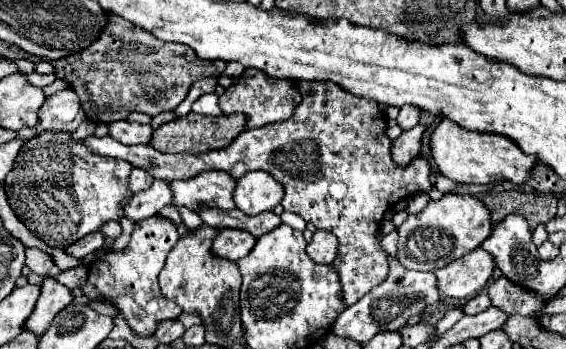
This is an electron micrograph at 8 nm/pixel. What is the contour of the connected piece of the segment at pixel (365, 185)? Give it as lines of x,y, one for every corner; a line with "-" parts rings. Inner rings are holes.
296,82
296,88
300,94
304,94
304,98
294,108
294,116
290,120
256,130
244,130
228,146
204,154
164,154
152,150
150,146
124,146
108,136
104,138
88,136
80,140
80,144
84,144
94,154
126,160
134,168
148,172
154,180
166,180
166,182
188,180
206,170
222,170
236,180
252,170
264,170
272,174
274,180
284,186
284,198
280,202
284,210
302,216
306,222
312,222
318,230
328,230
338,238
340,242
338,256
332,266
340,274
340,282
344,288
344,304
348,306
352,302
358,302
366,292
370,292
374,286
386,280
388,254
380,246
376,234
382,226
384,214
392,210
402,198
412,196
416,192
428,192
432,188
430,166
426,158
416,158
408,168
398,168
392,162
390,156
392,140
386,136
386,118
378,110
378,102
356,98
328,82

